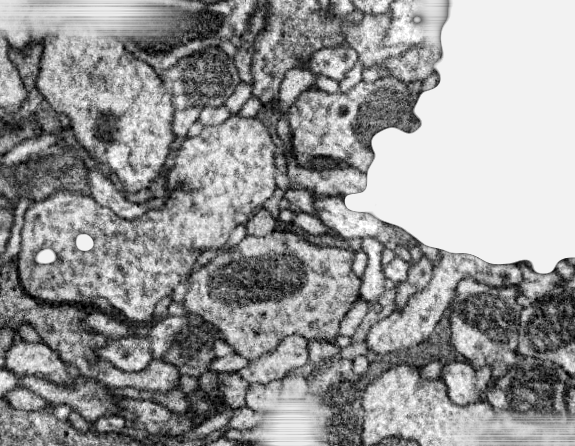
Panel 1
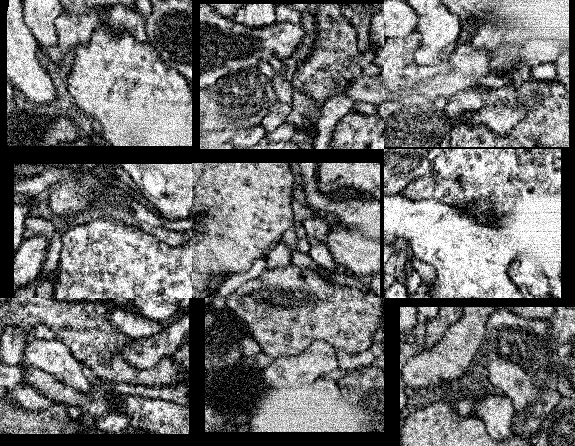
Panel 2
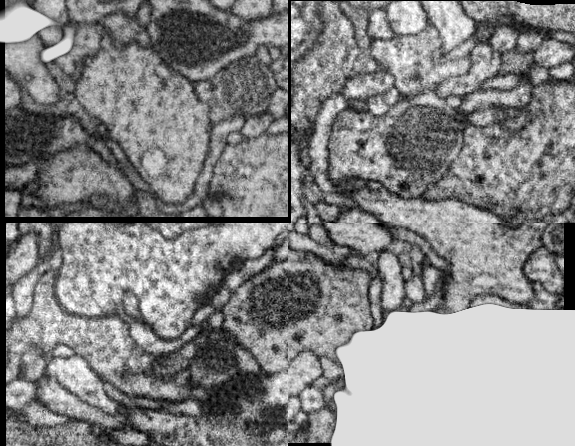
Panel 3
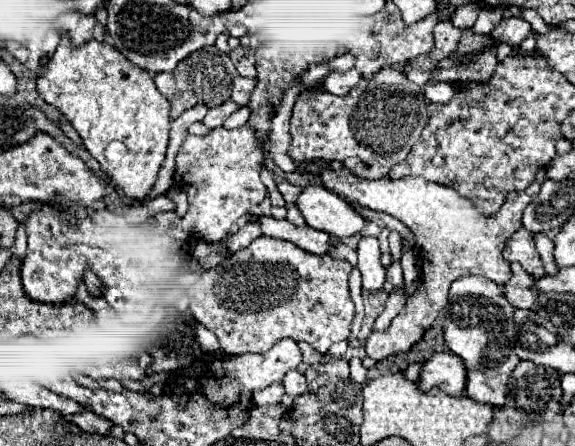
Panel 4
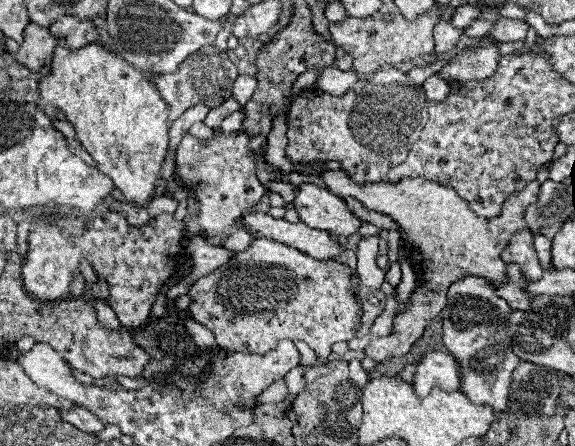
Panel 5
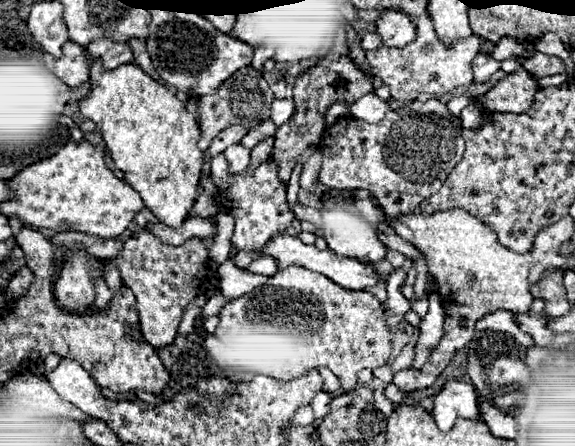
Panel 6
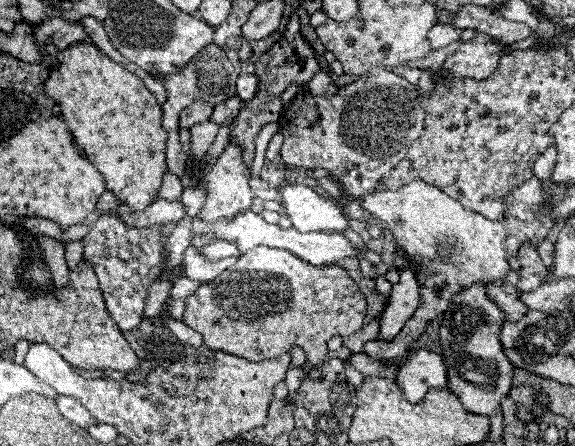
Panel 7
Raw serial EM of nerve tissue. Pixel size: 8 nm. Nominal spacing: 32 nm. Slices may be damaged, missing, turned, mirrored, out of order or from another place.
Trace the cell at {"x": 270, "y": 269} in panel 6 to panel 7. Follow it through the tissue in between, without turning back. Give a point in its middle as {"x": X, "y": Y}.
{"x": 216, "y": 251}

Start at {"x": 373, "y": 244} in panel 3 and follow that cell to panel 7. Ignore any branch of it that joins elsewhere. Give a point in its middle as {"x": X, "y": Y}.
{"x": 310, "y": 213}

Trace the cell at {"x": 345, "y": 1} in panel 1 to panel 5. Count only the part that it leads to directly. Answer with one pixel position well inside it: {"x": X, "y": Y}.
{"x": 334, "y": 12}

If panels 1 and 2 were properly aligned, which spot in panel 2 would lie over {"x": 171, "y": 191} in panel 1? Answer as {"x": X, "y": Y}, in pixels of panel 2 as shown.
{"x": 193, "y": 219}

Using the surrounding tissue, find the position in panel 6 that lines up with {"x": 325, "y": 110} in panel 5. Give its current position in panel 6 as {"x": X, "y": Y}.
{"x": 361, "y": 137}

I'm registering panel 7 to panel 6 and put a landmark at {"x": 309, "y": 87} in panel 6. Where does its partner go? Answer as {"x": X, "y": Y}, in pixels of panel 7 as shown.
{"x": 269, "y": 64}

